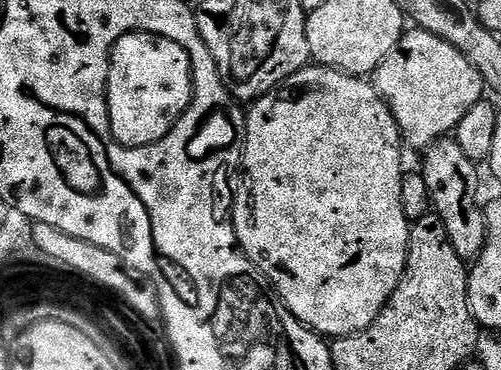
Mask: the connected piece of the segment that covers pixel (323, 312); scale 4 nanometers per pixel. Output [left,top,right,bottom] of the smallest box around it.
[232,66,412,338]

